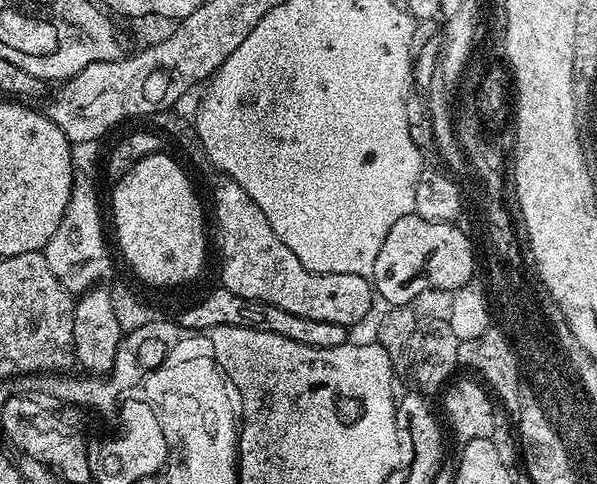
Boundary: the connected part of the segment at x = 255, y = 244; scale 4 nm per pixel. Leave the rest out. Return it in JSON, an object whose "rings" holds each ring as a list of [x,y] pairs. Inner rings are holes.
{"rings":[[[221,177],[213,187],[213,215],[217,218],[217,227],[221,230],[221,279],[220,286],[226,287],[231,293],[239,293],[239,297],[247,297],[255,301],[263,301],[267,305],[275,305],[279,309],[287,309],[287,313],[295,313],[299,317],[307,317],[315,321],[335,321],[346,327],[352,328],[352,323],[361,323],[369,315],[373,307],[375,292],[372,282],[364,275],[351,273],[327,273],[320,275],[309,271],[279,241],[275,229],[271,229],[271,221],[263,217],[263,209],[247,197],[247,193],[234,179]]]}

